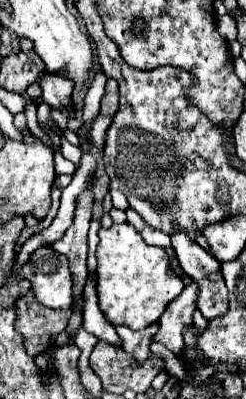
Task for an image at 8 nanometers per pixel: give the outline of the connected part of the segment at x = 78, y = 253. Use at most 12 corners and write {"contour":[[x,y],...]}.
{"contour":[[91,185],[79,197],[67,235],[53,249],[69,257],[75,301],[87,281]]}

